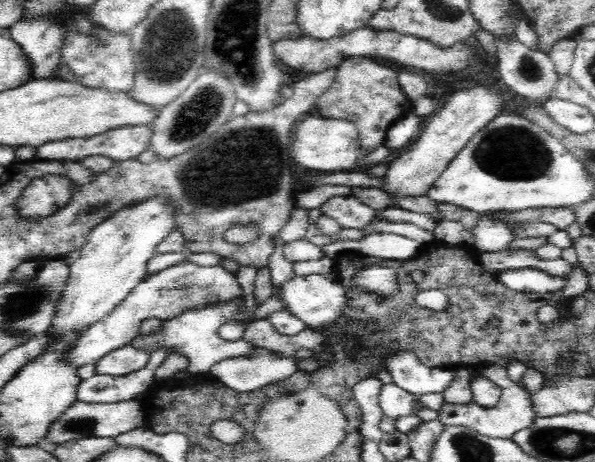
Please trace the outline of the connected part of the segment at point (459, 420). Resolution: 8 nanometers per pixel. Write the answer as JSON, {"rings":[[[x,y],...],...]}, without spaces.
{"rings":[[[487,364],[477,367],[480,375],[484,376],[489,381],[493,381],[495,385],[499,385],[502,389],[502,396],[497,402],[497,405],[492,408],[481,407],[475,401],[466,404],[449,404],[444,403],[444,406],[438,411],[439,421],[446,426],[467,426],[478,431],[482,435],[489,438],[512,439],[518,431],[529,427],[536,418],[533,411],[531,395],[525,391],[523,387],[514,383],[507,372],[507,369],[497,364]]]}

